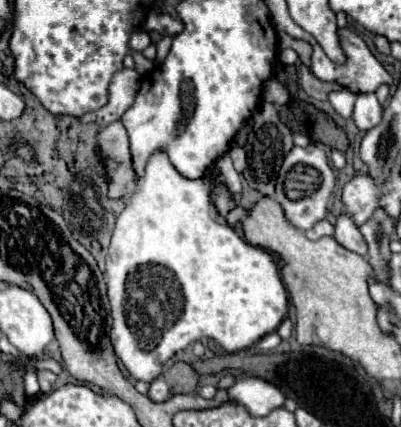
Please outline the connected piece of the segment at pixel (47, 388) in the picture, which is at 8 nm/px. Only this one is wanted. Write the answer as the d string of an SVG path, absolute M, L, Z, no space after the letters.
M40 371L38 373L38 383L40 383L40 393L50 393L52 385L56 381L56 375L52 371Z

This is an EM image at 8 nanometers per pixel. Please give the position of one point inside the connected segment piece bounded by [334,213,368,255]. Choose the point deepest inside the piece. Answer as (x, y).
(347, 233)

